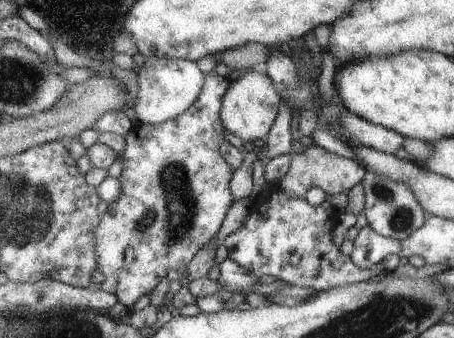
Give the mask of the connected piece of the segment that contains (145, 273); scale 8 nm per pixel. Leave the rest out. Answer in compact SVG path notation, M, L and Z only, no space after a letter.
M213 54L195 62L204 75L197 99L183 113L155 125L133 125L123 136L125 146L118 156L121 173L117 177L121 193L115 201L107 204L107 211L96 229L97 269L103 275L99 290L111 292L117 297L117 302L128 309L141 295L151 293L169 269L187 267L191 257L219 231L227 209L234 202L229 187L233 169L217 149L224 141L220 107L230 80L227 76L211 73L217 62Z

